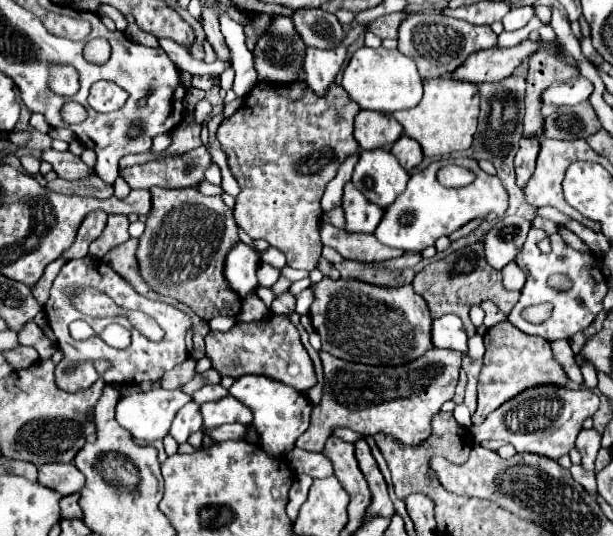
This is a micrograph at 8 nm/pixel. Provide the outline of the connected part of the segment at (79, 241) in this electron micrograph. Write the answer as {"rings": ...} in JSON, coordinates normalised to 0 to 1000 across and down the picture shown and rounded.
{"rings":[[[152,394],[148,401],[142,401],[142,409],[129,424],[122,453],[103,472],[103,479],[109,479],[109,483],[142,479],[145,457],[168,435],[168,427],[175,420],[175,407],[175,397],[168,397],[168,394]]]}

